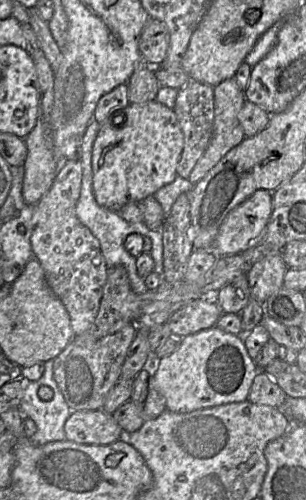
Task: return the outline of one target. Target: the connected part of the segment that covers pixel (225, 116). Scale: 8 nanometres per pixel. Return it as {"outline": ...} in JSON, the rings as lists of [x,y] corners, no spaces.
{"outline":[[[229,78],[214,88],[214,125],[210,142],[188,179],[197,183],[230,151],[246,137],[238,113],[246,101],[244,91],[236,79]]]}

